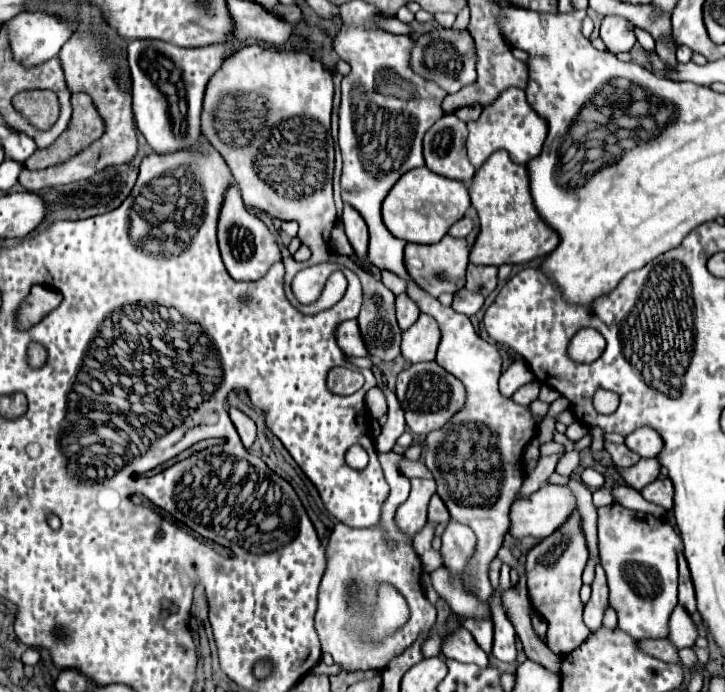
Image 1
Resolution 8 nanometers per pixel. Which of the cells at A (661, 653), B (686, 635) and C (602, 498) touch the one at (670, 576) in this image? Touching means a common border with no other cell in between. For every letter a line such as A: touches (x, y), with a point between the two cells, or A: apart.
A: touches (650, 639)
B: touches (668, 621)
C: touches (606, 505)

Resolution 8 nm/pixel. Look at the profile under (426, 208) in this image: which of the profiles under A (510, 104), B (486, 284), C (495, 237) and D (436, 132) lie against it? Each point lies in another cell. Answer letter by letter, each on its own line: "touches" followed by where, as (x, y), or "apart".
A: apart
B: apart
C: touches (469, 196)
D: touches (446, 176)

